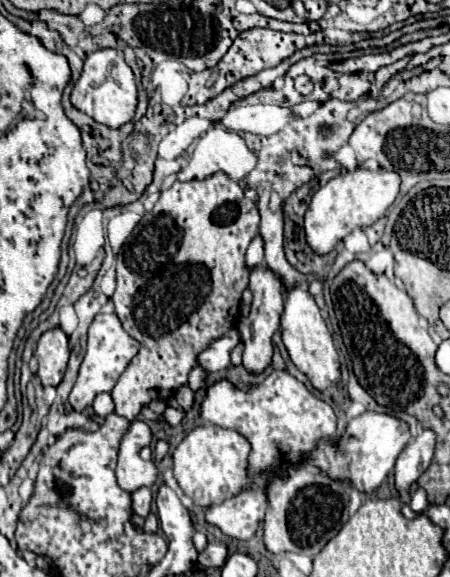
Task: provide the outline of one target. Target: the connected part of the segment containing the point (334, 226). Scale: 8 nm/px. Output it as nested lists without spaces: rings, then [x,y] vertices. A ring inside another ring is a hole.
[[[356,168],[352,172],[344,170],[336,178],[332,178],[326,186],[322,186],[314,196],[304,216],[306,240],[318,252],[330,252],[336,242],[340,242],[346,234],[354,228],[364,228],[374,224],[378,218],[384,216],[388,206],[396,200],[400,190],[400,174],[398,172],[384,172],[380,170],[366,170]]]

